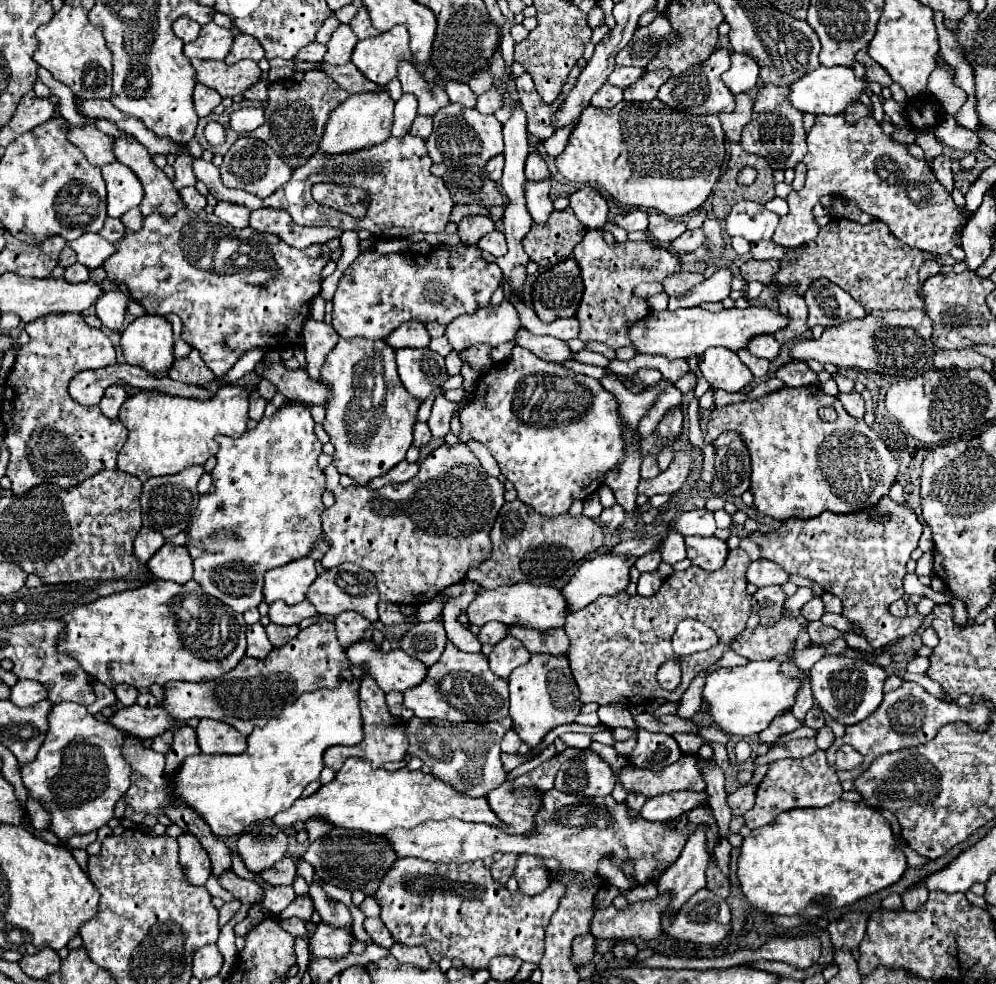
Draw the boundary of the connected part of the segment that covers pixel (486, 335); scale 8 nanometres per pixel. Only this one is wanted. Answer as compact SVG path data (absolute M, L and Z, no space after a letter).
M502 302L500 306L480 308L474 314L462 314L454 318L446 326L446 338L456 352L466 350L474 344L490 344L498 346L502 342L512 342L516 330L520 328L518 314L510 302Z

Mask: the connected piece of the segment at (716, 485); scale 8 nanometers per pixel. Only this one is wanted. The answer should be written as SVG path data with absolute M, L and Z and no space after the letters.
M724 432L714 442L716 476L710 484L714 496L742 496L750 488L750 458L736 432Z

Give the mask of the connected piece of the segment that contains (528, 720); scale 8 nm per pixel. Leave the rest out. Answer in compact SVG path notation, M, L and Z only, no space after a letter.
M532 654L532 658L524 664L512 670L508 678L510 686L510 716L514 722L514 730L520 734L520 738L532 746L536 746L554 726L558 724L570 724L580 714L580 690L576 686L576 680L570 672L568 656L560 654Z

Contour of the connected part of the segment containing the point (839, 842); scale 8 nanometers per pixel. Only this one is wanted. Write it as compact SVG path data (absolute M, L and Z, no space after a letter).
M832 802L822 808L794 808L776 816L768 826L760 826L744 838L738 856L740 892L752 908L774 916L814 918L828 910L844 908L874 892L896 884L906 870L906 856L892 838L890 824L880 812L864 802Z

